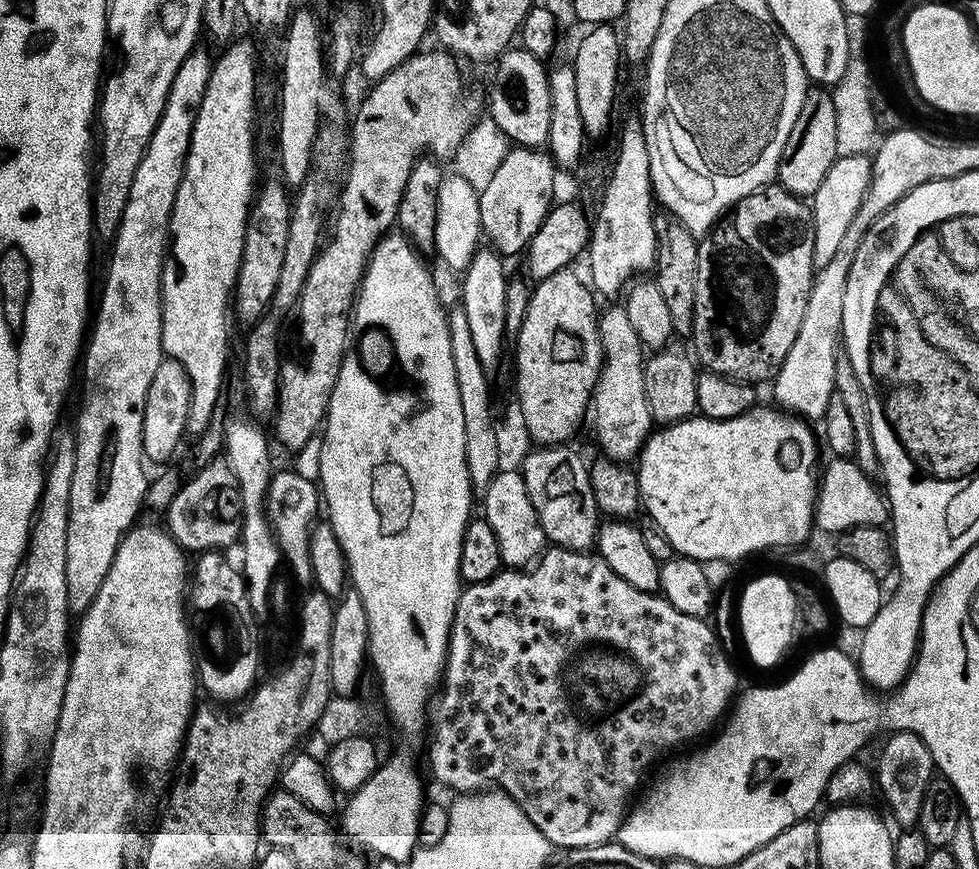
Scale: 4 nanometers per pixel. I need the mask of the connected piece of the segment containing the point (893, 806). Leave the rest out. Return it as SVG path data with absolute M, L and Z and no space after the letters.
M896 730L884 744L884 749L880 752L880 761L874 767L874 780L878 785L878 792L884 795L884 800L888 803L888 808L892 811L892 816L904 830L912 830L920 823L920 811L922 810L922 798L926 794L928 785L934 779L934 765L932 755L913 732Z

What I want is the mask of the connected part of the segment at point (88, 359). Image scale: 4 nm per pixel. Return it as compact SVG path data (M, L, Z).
M200 46L193 49L190 56L184 59L182 66L179 67L179 76L176 76L174 82L171 84L170 94L167 96L166 106L163 108L162 118L159 120L159 124L151 136L151 142L147 144L146 154L143 155L138 170L135 171L134 181L131 183L130 193L127 195L126 206L123 207L120 225L116 228L116 234L112 238L112 243L114 244L112 246L110 264L104 280L102 296L98 304L97 312L95 309L94 321L84 348L82 358L82 368L84 364L84 401L80 404L80 417L77 418L76 430L74 429L76 457L74 458L73 482L70 483L69 528L66 534L66 590L68 590L70 609L76 614L83 613L83 611L92 604L93 598L98 594L98 590L102 590L102 582L106 582L106 574L110 570L110 562L114 562L114 554L118 550L118 546L122 542L124 535L127 534L129 528L137 523L138 517L136 517L136 515L142 512L144 495L147 494L147 488L150 485L150 476L144 473L146 459L143 450L143 411L146 407L146 394L147 390L150 389L150 382L153 381L154 373L165 357L161 340L163 328L161 284L165 267L163 264L164 260L166 264L168 241L170 238L168 226L172 218L174 198L177 197L177 188L180 185L180 179L184 173L185 159L188 156L189 144L192 141L194 122L197 120L197 112L201 108L202 98L205 97L209 77L214 67L213 57L210 58L209 54L202 48L203 47Z

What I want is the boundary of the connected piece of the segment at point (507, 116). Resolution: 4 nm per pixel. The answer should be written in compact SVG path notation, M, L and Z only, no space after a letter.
M512 46L499 53L496 62L492 81L488 84L487 115L513 145L529 150L543 149L548 143L551 122L550 86L545 61L523 46Z

